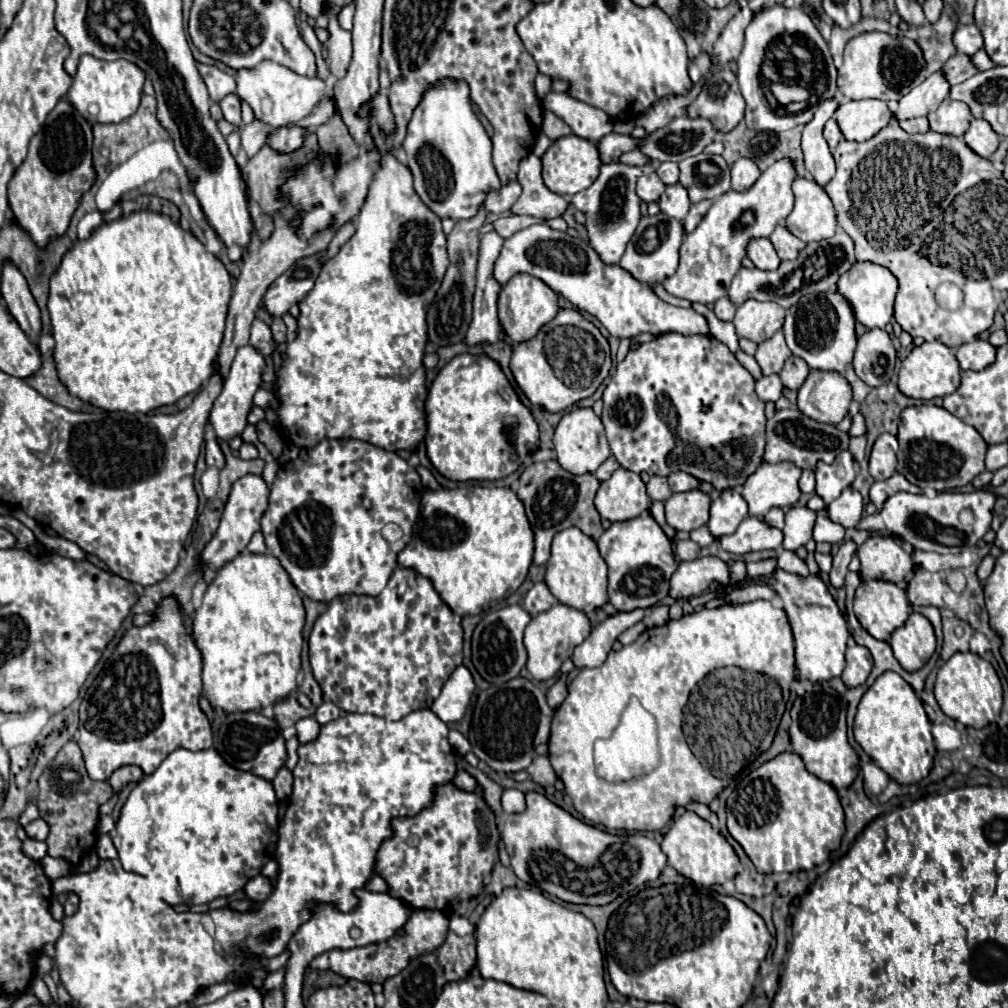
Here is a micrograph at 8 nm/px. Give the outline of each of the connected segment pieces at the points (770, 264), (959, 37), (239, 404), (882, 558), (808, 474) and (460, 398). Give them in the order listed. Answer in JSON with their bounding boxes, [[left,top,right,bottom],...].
[[747,238,779,270],[953,24,983,56],[209,346,265,440],[857,536,914,582],[799,470,815,494],[425,354,537,480]]

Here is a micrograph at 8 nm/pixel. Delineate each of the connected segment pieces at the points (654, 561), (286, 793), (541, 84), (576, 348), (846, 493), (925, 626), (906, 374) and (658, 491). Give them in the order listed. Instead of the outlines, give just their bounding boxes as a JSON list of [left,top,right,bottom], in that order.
[[597,512,679,612],[273,768,293,802],[535,74,551,100],[511,308,611,412],[829,486,865,528],[889,612,935,672],[899,340,961,400],[647,476,673,502]]

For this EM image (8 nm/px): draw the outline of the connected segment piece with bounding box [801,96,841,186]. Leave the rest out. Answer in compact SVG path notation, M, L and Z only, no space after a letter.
M835 96L831 100L825 100L821 104L821 108L815 112L813 120L809 124L805 124L805 128L803 128L801 148L805 154L805 168L811 174L811 178L821 186L825 186L835 174L833 156L829 152L827 142L823 140L823 124L829 118L833 118L839 104L841 102Z

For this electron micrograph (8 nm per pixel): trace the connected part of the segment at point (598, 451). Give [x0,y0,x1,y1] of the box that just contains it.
[553,408,611,476]

